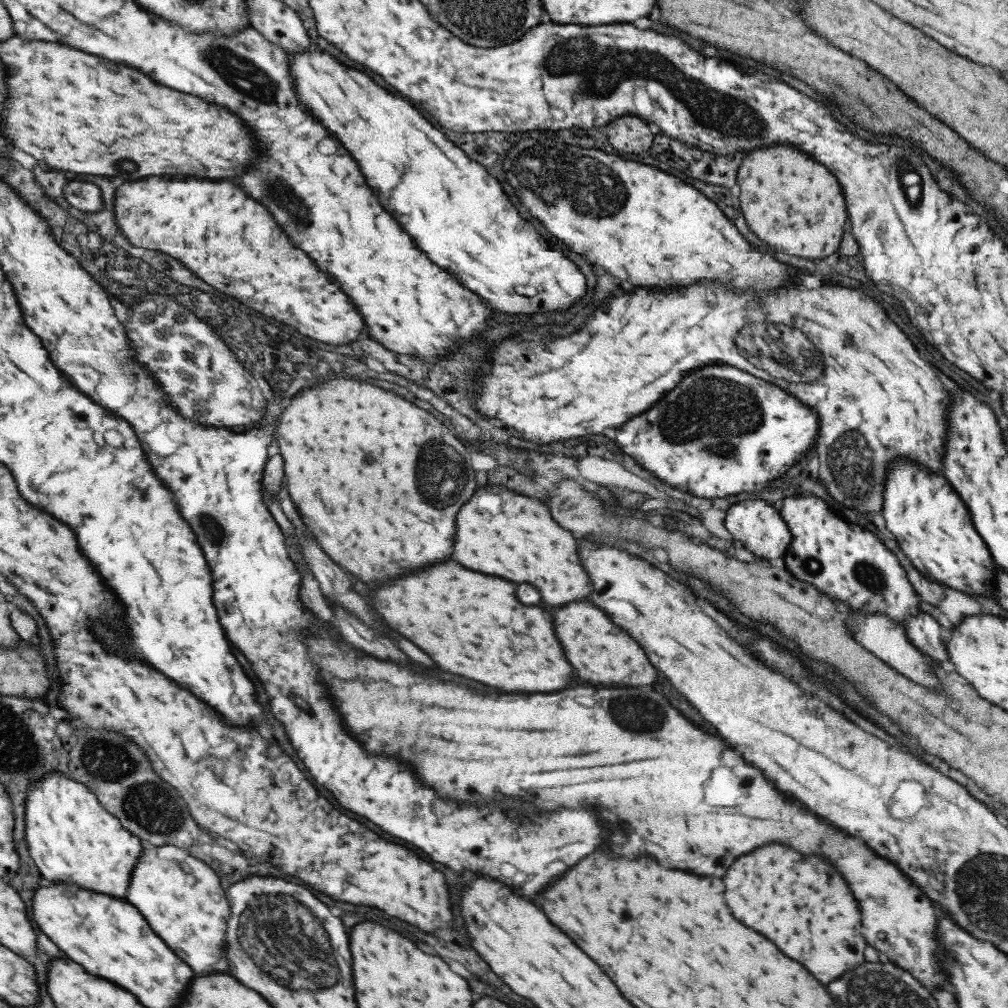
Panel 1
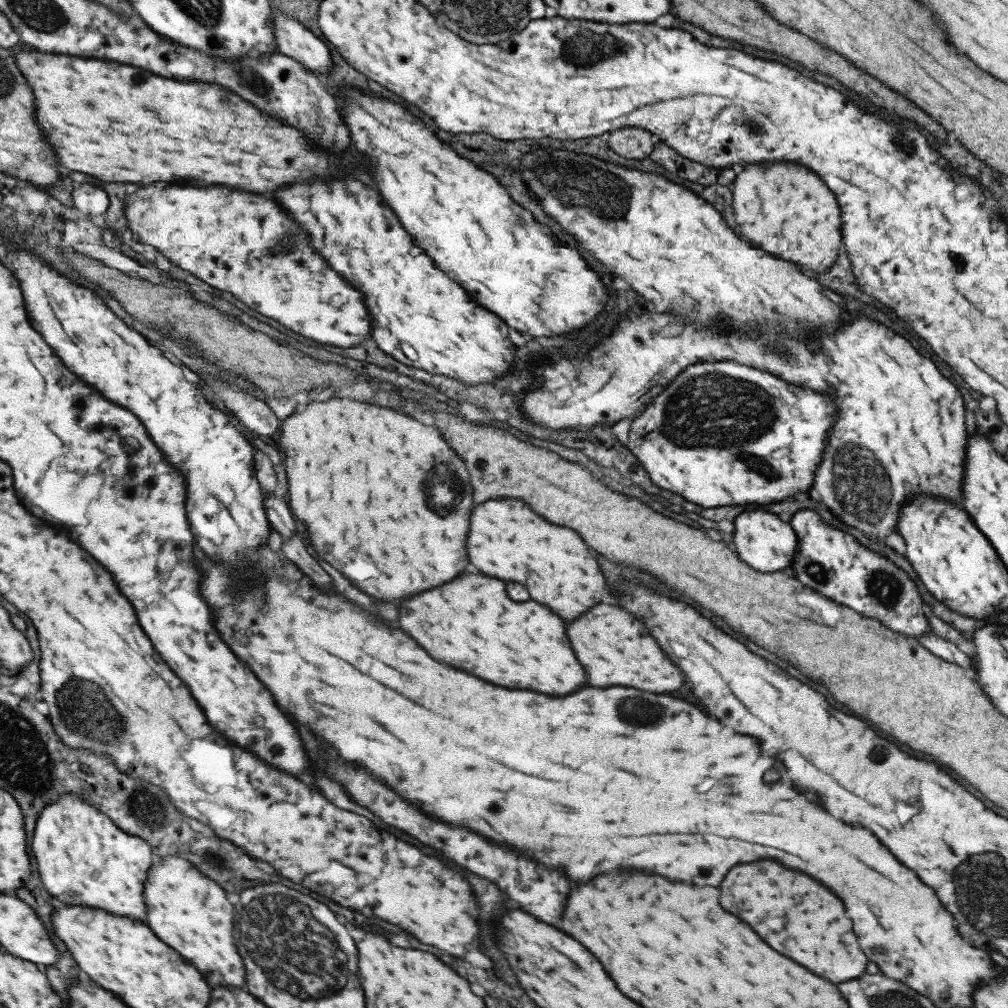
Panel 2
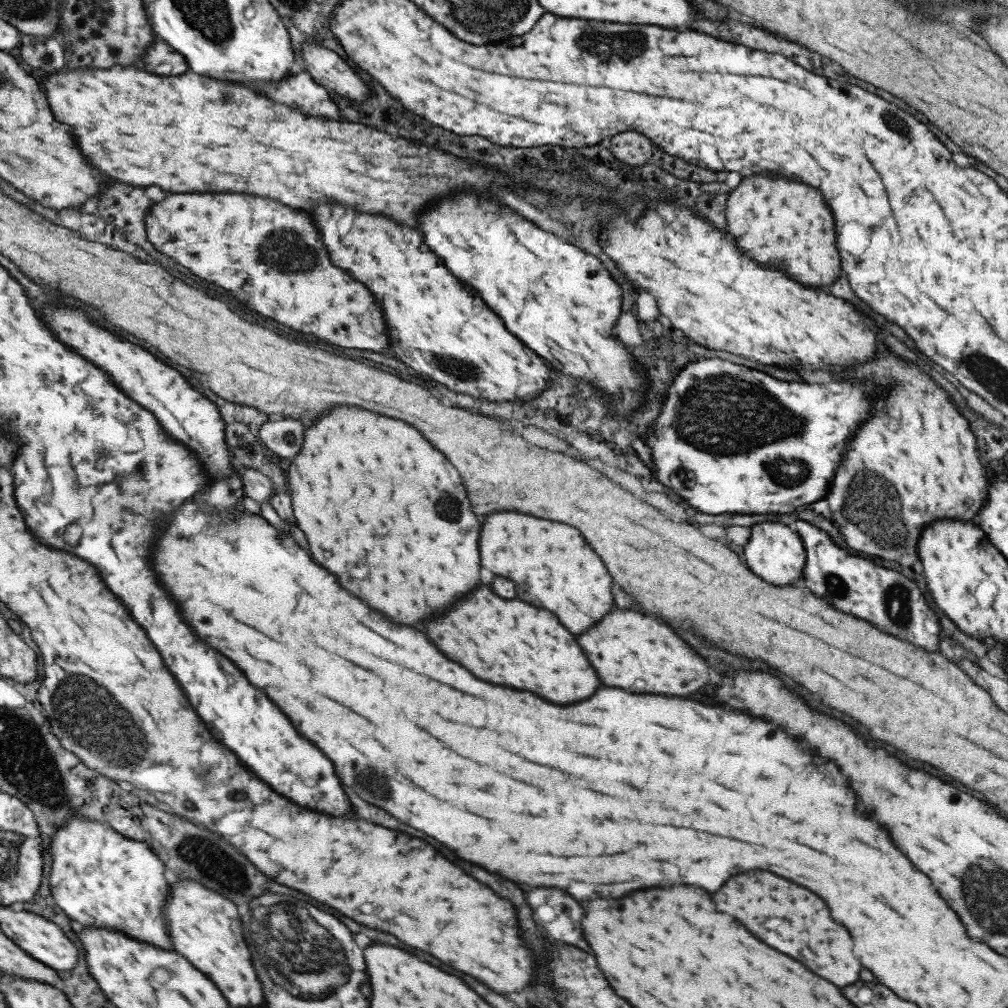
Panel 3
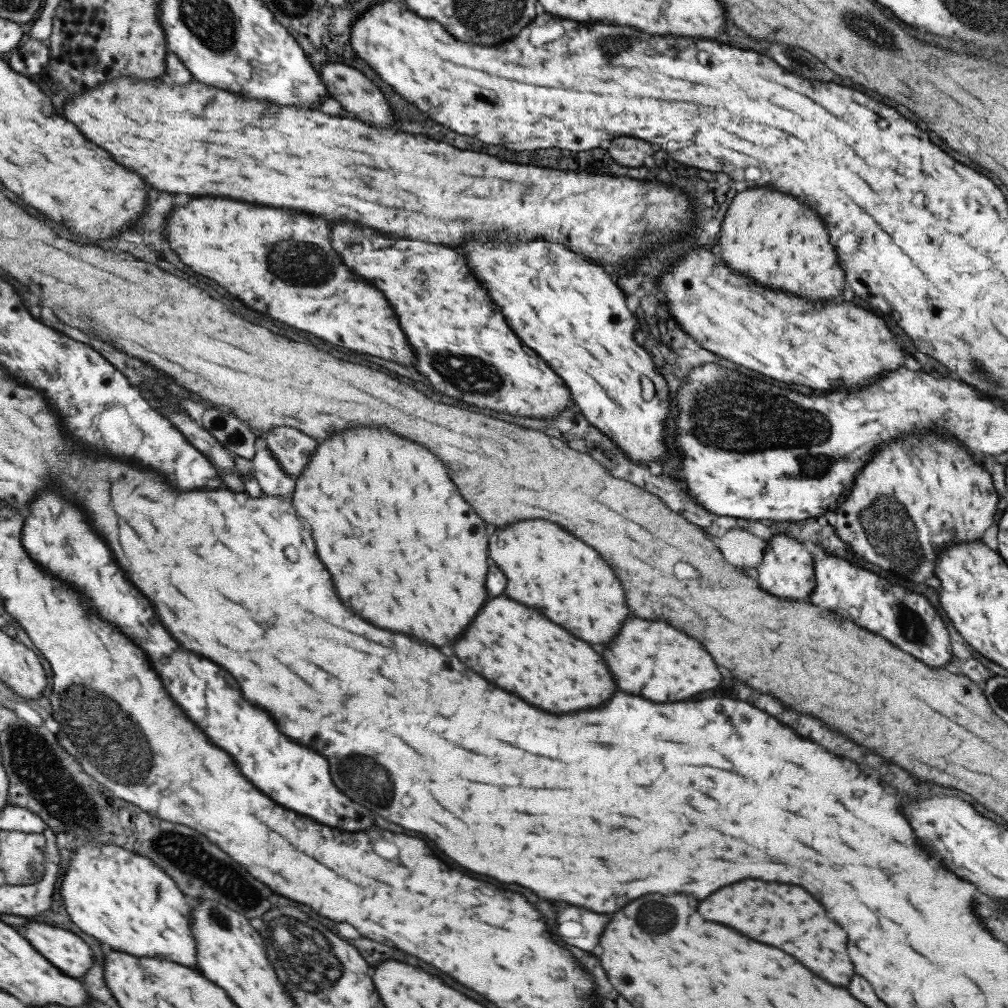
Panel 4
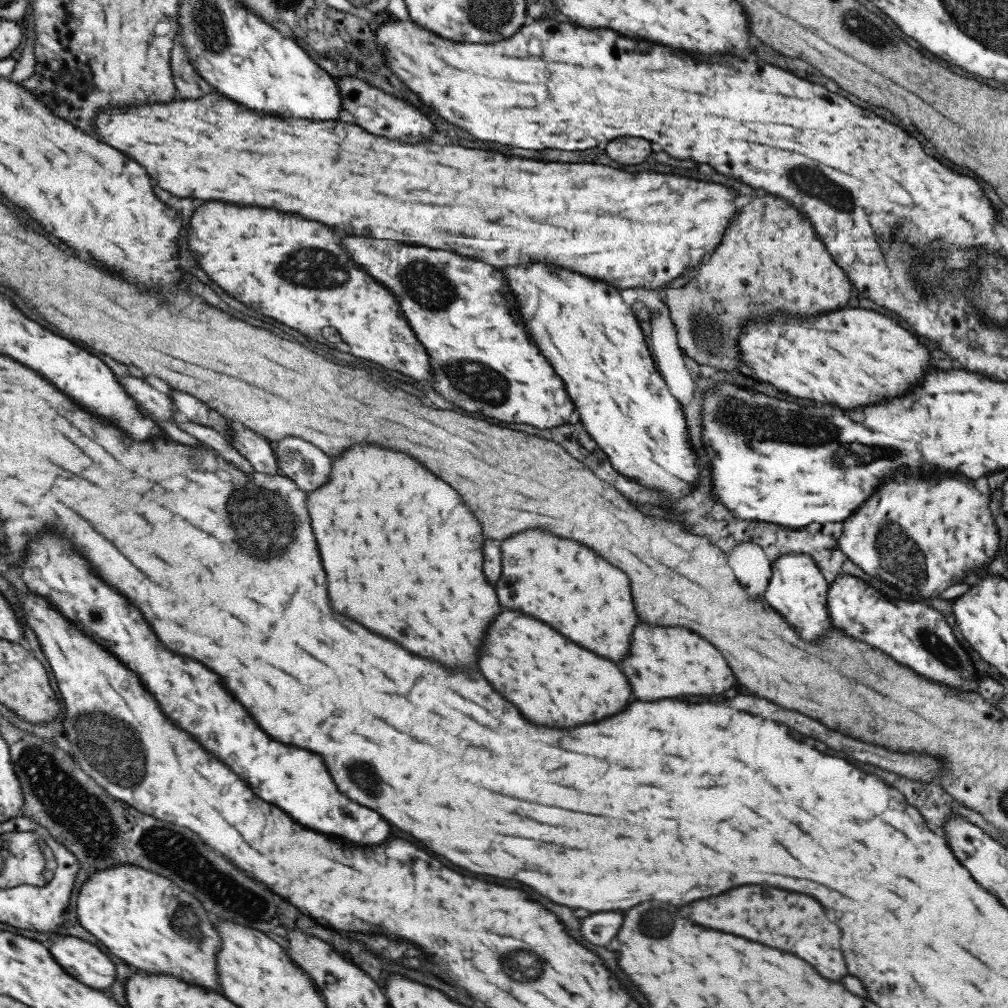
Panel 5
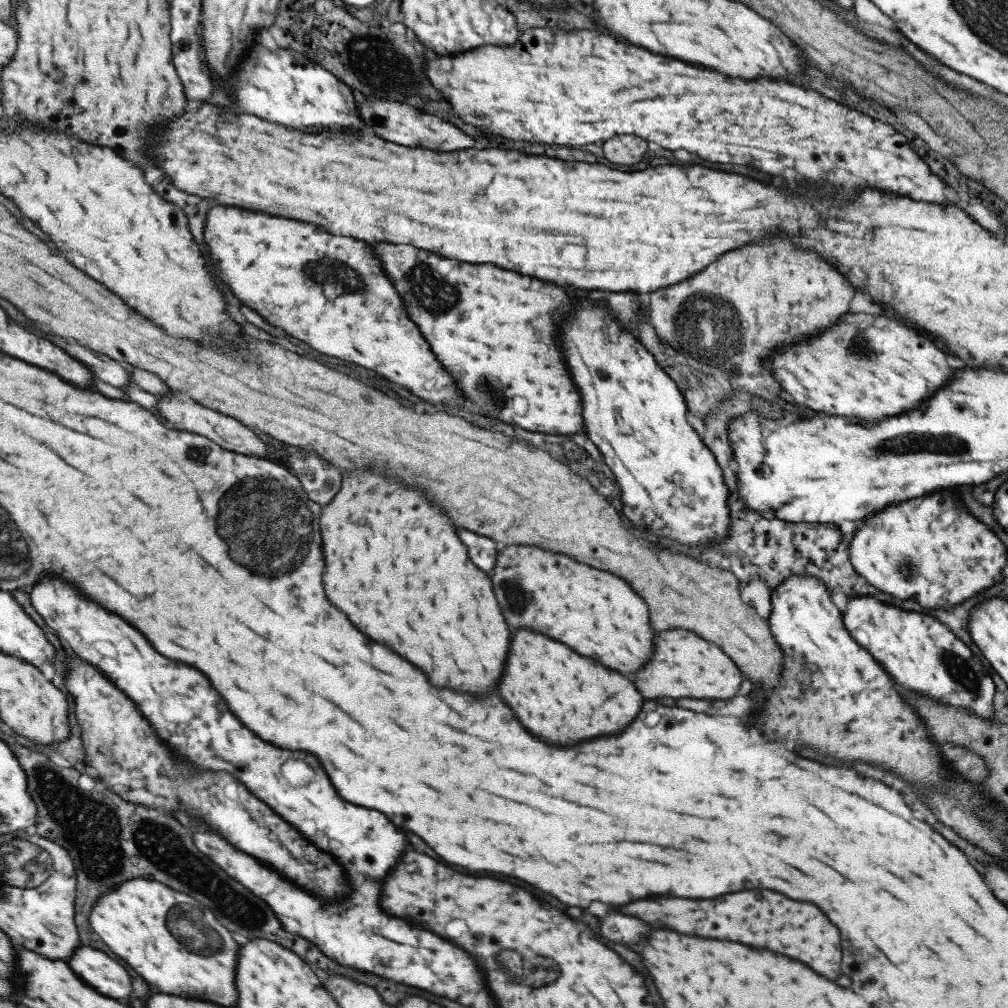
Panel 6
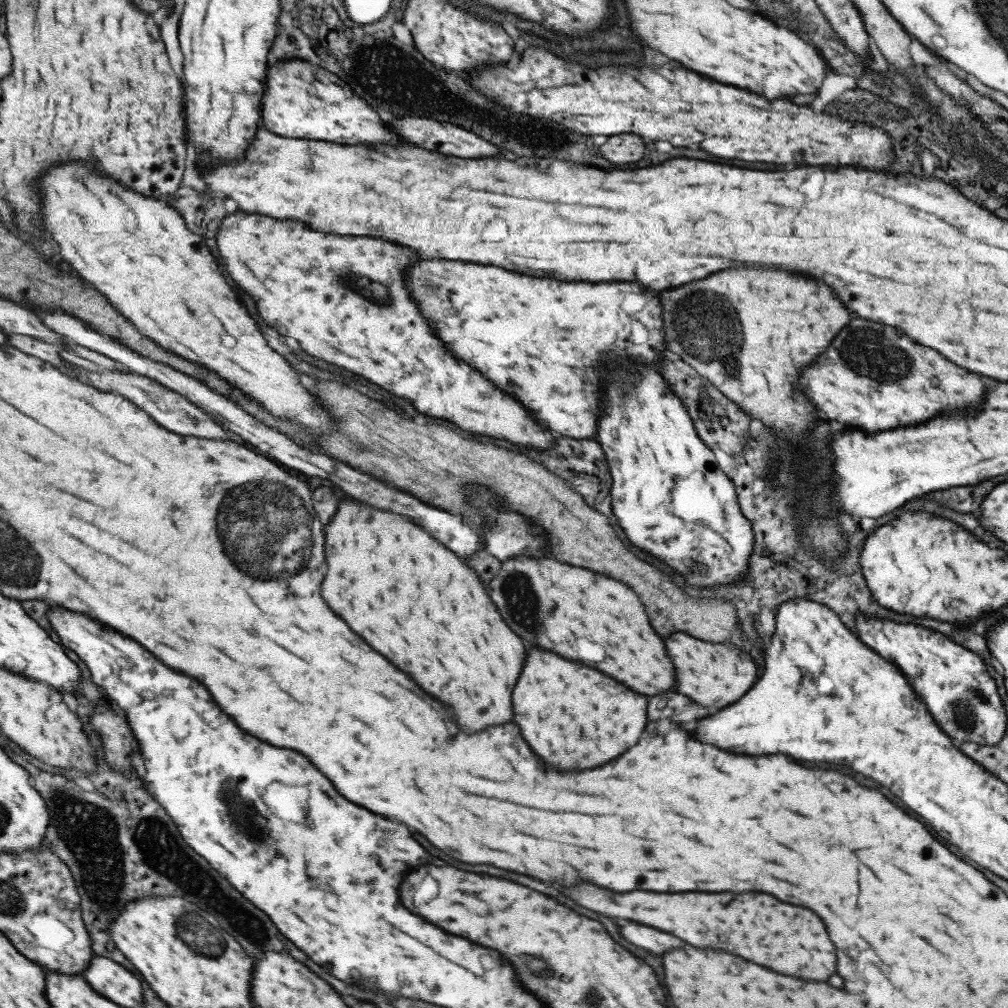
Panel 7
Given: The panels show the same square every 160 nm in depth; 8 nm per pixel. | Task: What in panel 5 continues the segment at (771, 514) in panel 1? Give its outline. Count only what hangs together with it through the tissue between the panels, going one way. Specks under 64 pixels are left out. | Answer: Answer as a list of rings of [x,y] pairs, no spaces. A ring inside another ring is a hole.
[[[783,554],[771,562],[770,571],[769,582],[762,594],[765,602],[771,604],[803,640],[821,638],[831,624],[826,607],[828,585],[812,558],[807,554]]]

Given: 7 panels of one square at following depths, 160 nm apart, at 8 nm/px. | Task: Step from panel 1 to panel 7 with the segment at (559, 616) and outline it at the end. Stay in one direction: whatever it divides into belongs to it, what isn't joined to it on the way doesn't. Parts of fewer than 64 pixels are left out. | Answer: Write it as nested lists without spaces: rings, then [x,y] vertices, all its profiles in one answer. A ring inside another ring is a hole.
[[[675,632],[665,638],[665,650],[675,668],[677,692],[701,706],[713,706],[713,708],[727,706],[737,698],[741,698],[755,680],[755,664],[751,656],[735,648],[733,644],[711,644]]]

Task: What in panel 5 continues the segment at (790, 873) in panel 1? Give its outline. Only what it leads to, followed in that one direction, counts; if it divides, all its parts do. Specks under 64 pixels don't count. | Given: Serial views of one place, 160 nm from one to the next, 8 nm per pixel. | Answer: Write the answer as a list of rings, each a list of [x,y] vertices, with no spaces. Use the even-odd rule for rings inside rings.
[[[739,886],[719,896],[695,900],[679,906],[683,916],[691,918],[701,926],[709,926],[728,934],[735,934],[747,940],[755,940],[784,952],[795,952],[795,956],[811,964],[823,978],[839,980],[847,974],[843,956],[839,952],[839,929],[827,920],[825,910],[809,896],[777,890],[771,886]],[[776,929],[777,934],[767,930]]]

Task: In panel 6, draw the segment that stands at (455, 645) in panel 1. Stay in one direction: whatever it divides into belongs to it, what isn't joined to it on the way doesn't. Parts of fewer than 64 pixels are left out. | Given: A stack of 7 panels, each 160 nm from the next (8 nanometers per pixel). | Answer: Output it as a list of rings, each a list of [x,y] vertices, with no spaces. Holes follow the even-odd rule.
[[[525,628],[517,630],[511,636],[509,654],[505,660],[501,682],[497,686],[497,694],[513,710],[515,718],[523,724],[523,728],[529,728],[527,732],[531,732],[533,736],[539,736],[539,740],[547,740],[547,744],[563,744],[563,746],[571,746],[589,738],[611,736],[611,734],[621,732],[637,716],[643,702],[635,686],[621,674],[601,666],[595,660],[587,660],[571,652],[561,642],[549,640]]]

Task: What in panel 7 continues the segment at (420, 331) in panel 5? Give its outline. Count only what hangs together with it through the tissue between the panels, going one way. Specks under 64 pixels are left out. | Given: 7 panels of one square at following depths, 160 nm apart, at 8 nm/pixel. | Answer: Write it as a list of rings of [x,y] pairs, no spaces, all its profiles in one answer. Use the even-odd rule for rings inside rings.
[[[439,258],[418,259],[406,276],[411,296],[415,296],[417,304],[421,302],[419,308],[423,308],[423,316],[427,316],[431,328],[435,328],[435,336],[451,348],[453,356],[465,360],[471,368],[493,380],[500,391],[519,400],[535,414],[543,428],[547,426],[551,430],[554,438],[594,439],[602,402],[599,368],[611,362],[613,356],[651,364],[650,367],[655,368],[660,364],[660,356],[667,353],[659,300],[655,298],[655,304],[645,304],[643,298],[647,292],[641,284],[561,282],[521,276],[495,266]]]

